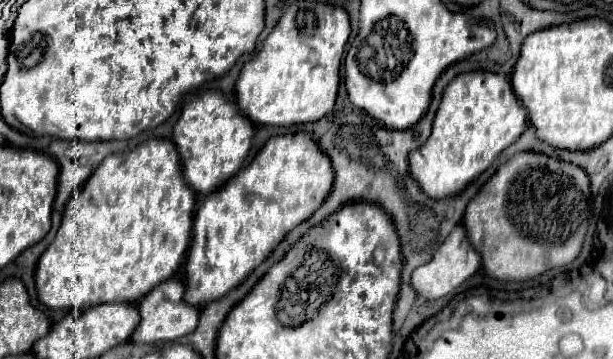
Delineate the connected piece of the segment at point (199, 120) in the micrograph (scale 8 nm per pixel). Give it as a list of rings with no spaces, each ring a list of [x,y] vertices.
[[[208,90],[204,96],[186,104],[174,126],[174,144],[184,164],[184,178],[192,190],[208,194],[230,180],[242,168],[252,146],[252,136],[254,124],[238,110],[236,102],[228,100],[222,92]]]

